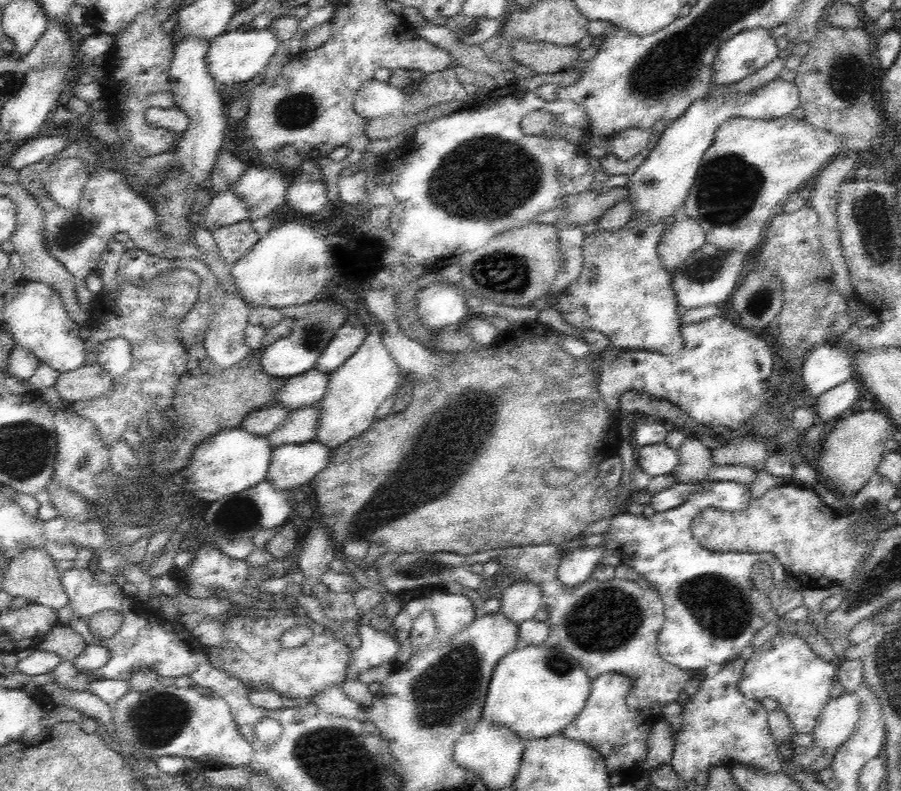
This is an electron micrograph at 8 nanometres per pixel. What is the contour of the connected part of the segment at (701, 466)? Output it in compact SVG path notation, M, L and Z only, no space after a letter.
M697 437L686 440L685 444L677 449L679 462L672 472L675 481L700 484L709 473L708 469L714 465L711 451Z

